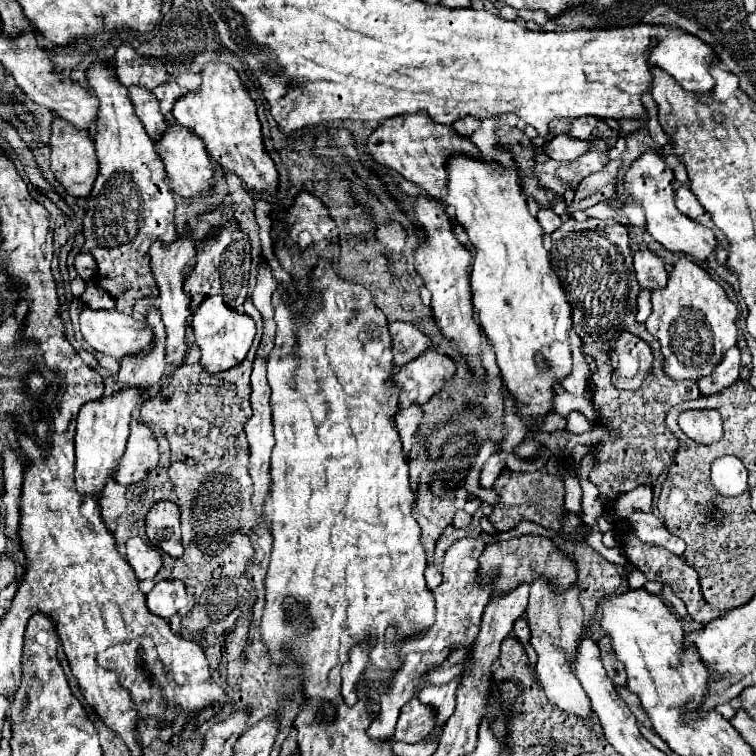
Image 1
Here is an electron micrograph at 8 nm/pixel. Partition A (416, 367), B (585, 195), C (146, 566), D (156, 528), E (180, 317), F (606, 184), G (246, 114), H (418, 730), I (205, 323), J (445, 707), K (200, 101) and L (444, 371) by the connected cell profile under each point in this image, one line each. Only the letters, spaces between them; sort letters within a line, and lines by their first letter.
A L
B F
C
D
E
G K
H
I
J

